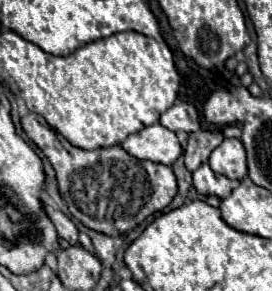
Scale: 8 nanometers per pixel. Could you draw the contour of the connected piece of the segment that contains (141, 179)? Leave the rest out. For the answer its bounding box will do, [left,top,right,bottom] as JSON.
[21,113,177,237]

